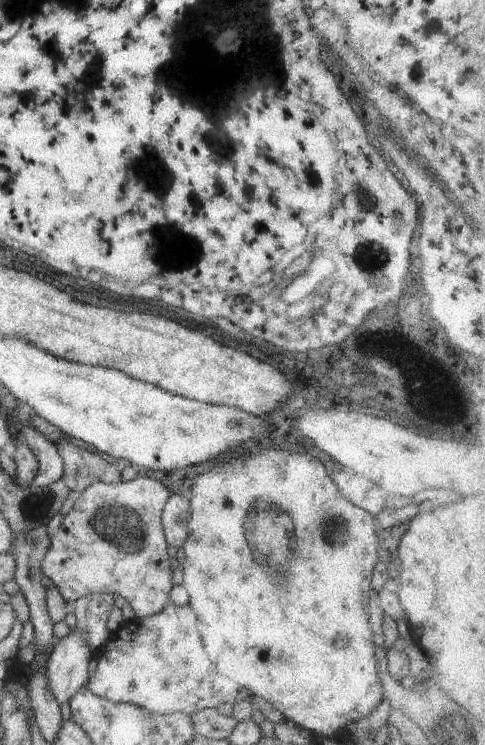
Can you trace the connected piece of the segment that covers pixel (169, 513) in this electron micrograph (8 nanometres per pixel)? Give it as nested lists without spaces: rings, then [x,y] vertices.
[[[186,495],[172,496],[166,501],[161,514],[161,525],[166,542],[174,548],[183,548],[189,535],[189,500]]]

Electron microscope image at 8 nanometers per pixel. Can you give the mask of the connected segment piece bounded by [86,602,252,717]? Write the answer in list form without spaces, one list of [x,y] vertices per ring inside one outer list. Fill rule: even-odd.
[[[170,602],[161,613],[145,616],[144,619],[122,621],[98,649],[97,668],[94,674],[89,676],[86,685],[90,692],[115,703],[133,704],[155,715],[186,713],[191,717],[204,709],[216,709],[222,702],[234,704],[252,698],[249,690],[218,672],[214,661],[210,660],[202,644],[198,632],[198,620],[188,606],[179,607]]]

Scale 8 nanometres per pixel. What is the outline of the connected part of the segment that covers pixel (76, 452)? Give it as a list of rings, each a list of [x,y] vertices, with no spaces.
[[[63,437],[54,443],[63,460],[63,481],[69,490],[84,492],[92,483],[120,483],[120,473],[116,467],[101,456],[78,447]]]

